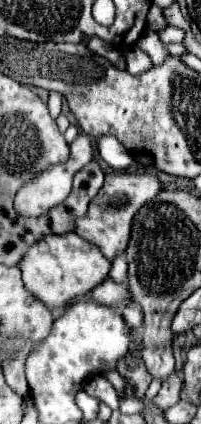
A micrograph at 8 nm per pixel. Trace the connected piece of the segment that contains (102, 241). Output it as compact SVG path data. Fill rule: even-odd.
M114 172L108 174L104 180L104 186L100 188L98 196L90 202L90 208L86 216L82 216L76 224L76 234L88 240L94 246L102 246L102 254L108 256L108 260L114 260L116 256L126 252L126 240L130 238L130 224L134 214L142 204L152 200L160 192L160 182L152 174L136 174L136 172Z

